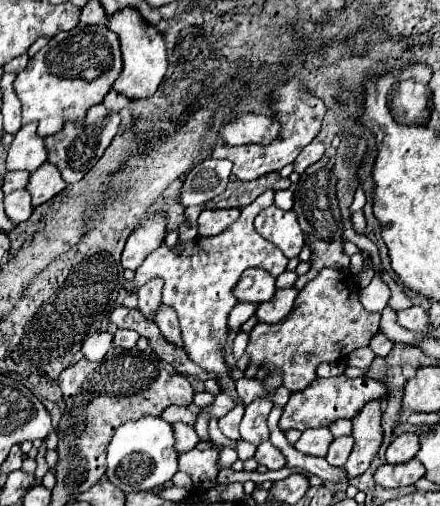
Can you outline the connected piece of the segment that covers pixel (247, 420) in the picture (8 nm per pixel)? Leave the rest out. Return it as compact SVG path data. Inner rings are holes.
M257 398L249 406L245 406L245 416L241 420L241 438L253 446L269 440L267 416L273 408L273 402L267 398Z

